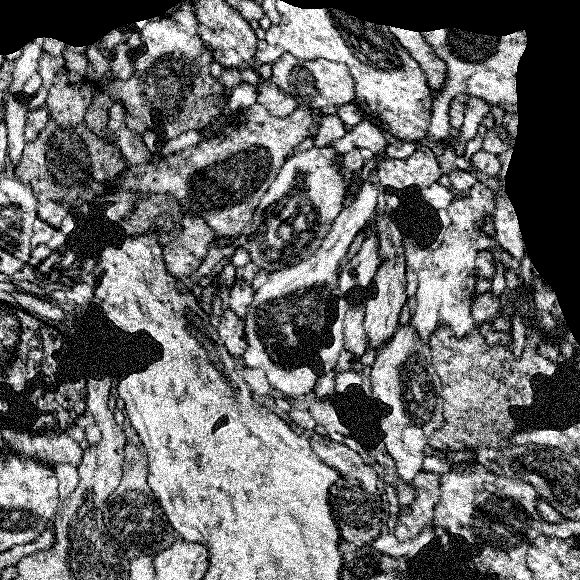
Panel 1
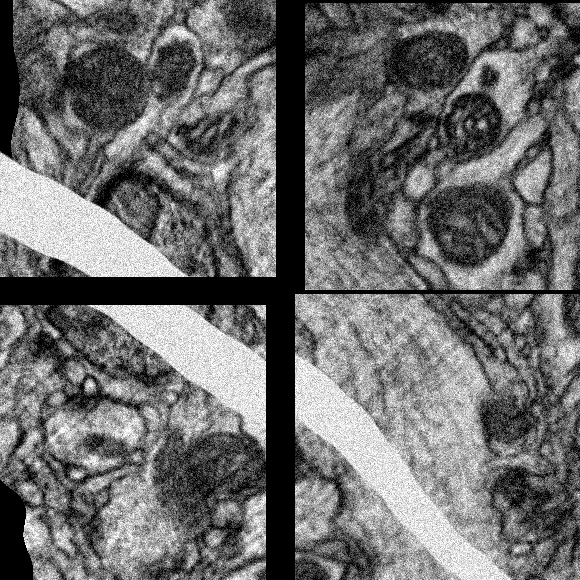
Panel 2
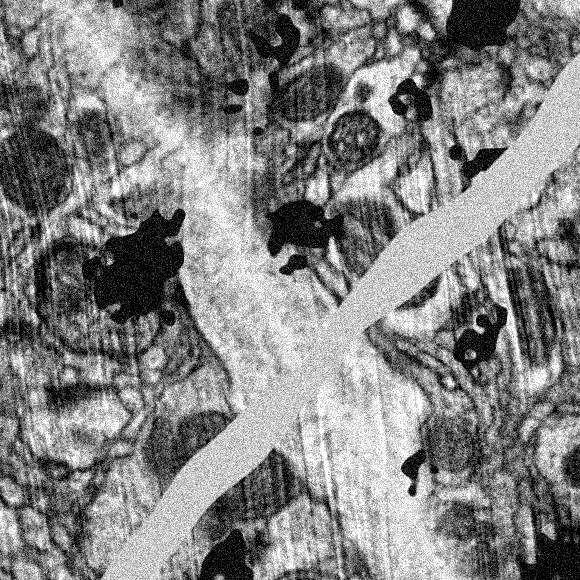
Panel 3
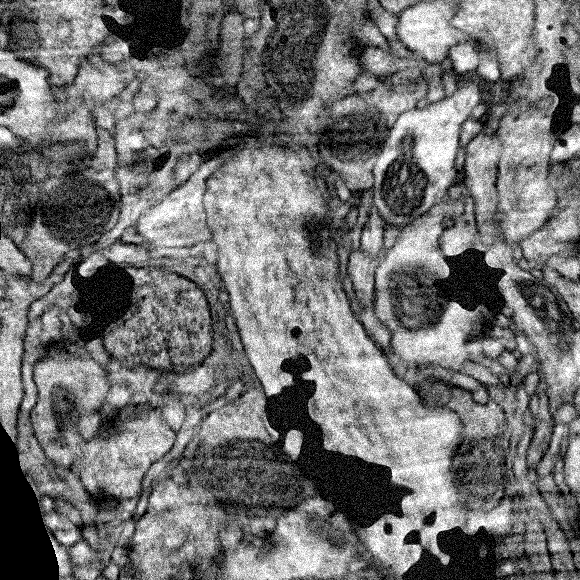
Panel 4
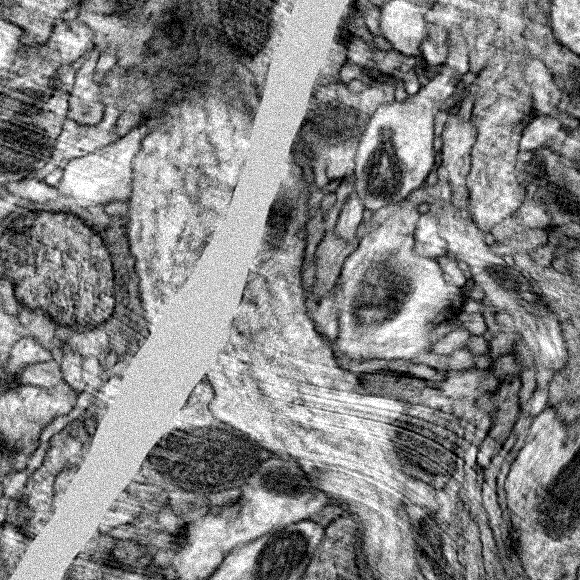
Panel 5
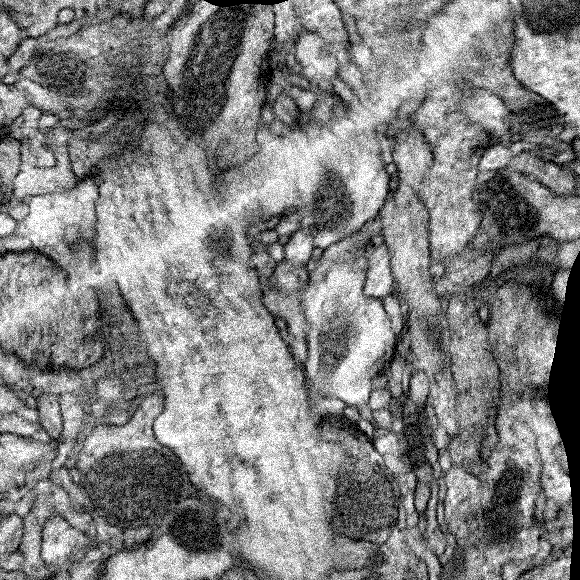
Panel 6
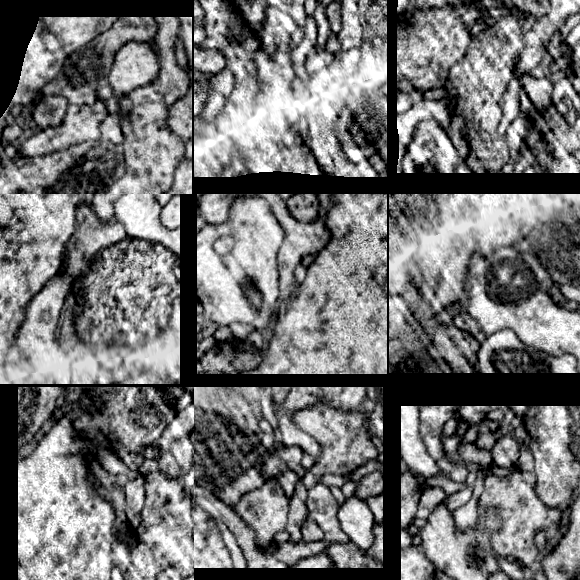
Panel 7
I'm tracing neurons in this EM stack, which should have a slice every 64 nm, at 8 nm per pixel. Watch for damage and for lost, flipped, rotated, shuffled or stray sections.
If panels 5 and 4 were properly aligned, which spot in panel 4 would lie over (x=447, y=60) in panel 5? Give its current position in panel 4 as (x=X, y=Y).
(x=476, y=66)

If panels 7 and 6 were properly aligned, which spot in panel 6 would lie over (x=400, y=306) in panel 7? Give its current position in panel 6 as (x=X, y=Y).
(x=330, y=579)

